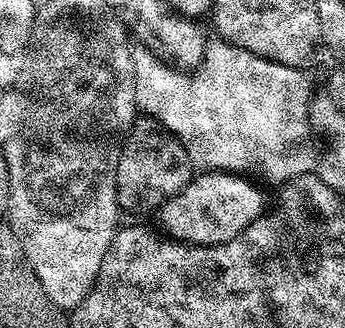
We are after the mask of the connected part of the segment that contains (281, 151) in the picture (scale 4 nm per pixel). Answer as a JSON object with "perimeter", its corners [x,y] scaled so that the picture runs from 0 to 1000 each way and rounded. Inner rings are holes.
{"perimeter":[[[641,119],[600,134],[583,192],[551,220],[472,186],[443,155],[412,159],[423,162],[400,155],[388,165],[397,329],[420,354],[461,369],[522,433],[533,460],[545,460],[545,485],[565,518],[722,534],[759,558],[786,552],[794,570],[884,527],[913,524],[928,466],[916,442],[910,454],[899,302],[916,271],[899,262],[901,226],[890,213],[823,204]]]}

